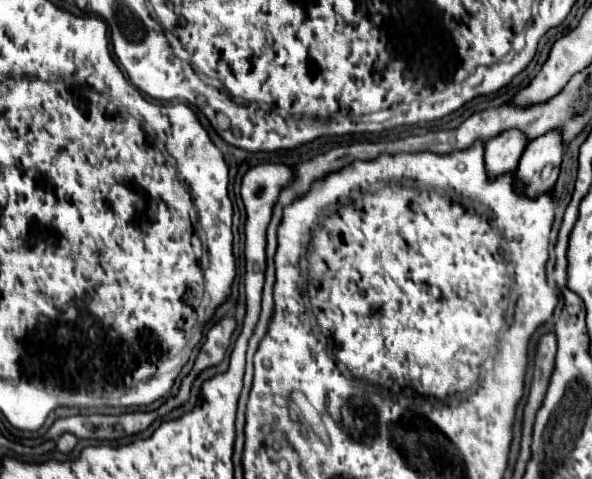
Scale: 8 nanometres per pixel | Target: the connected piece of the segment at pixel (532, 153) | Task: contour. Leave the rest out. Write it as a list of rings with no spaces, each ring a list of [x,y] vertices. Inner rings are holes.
[[[550,130],[540,138],[534,138],[516,168],[516,188],[528,196],[538,196],[554,188],[560,174],[560,160],[564,142],[560,130]]]

